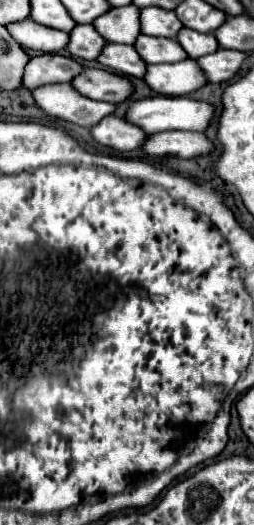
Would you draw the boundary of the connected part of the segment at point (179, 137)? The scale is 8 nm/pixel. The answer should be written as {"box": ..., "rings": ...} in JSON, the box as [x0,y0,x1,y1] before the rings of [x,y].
{"box":[143,132,213,158],"rings":[[[159,132],[151,134],[143,144],[143,150],[153,156],[175,158],[199,158],[213,152],[213,142],[201,132]]]}

